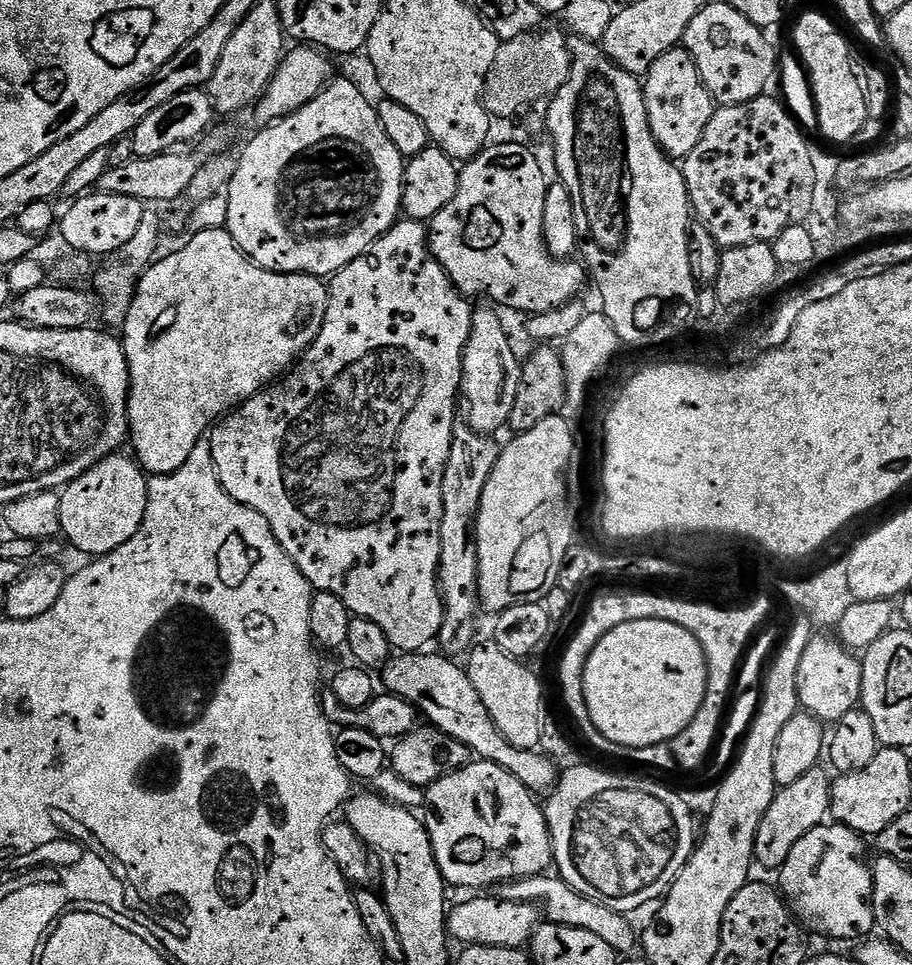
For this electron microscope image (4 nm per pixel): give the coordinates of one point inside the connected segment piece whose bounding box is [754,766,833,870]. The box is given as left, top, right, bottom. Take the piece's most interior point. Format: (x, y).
(797, 809)

